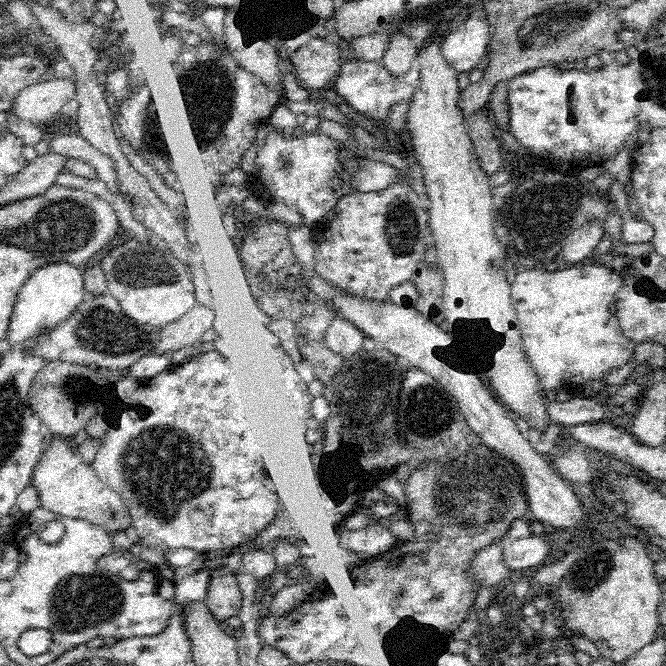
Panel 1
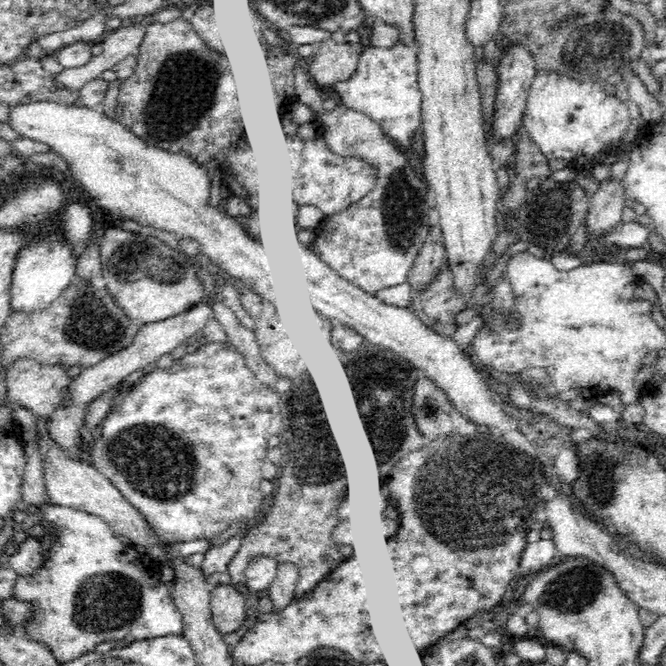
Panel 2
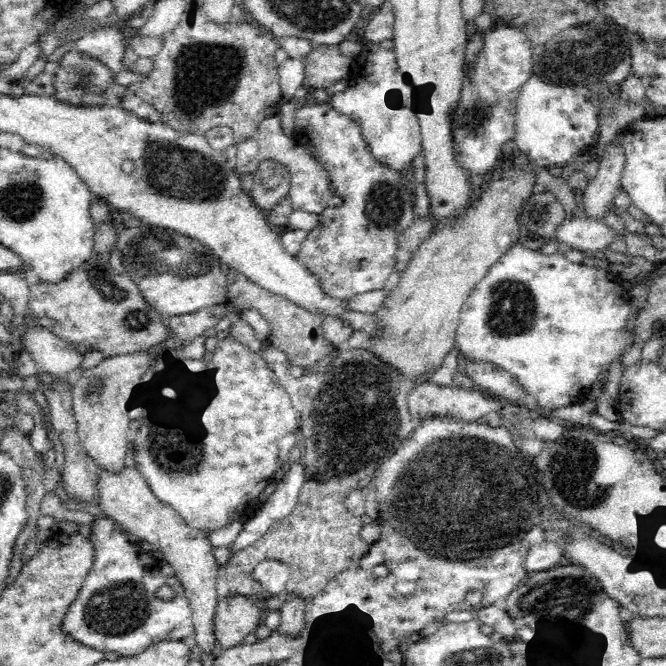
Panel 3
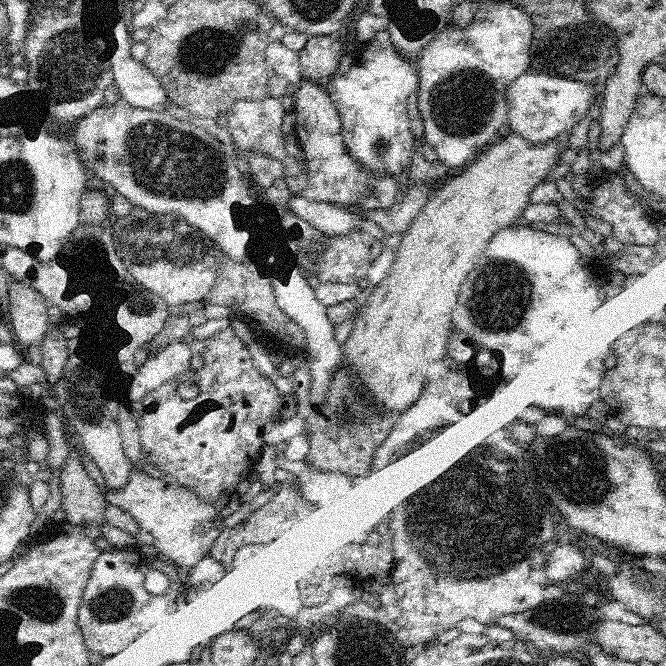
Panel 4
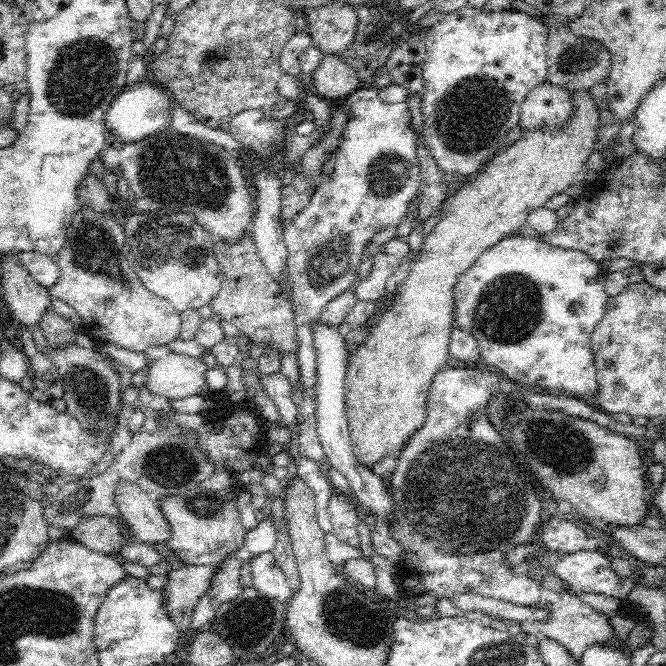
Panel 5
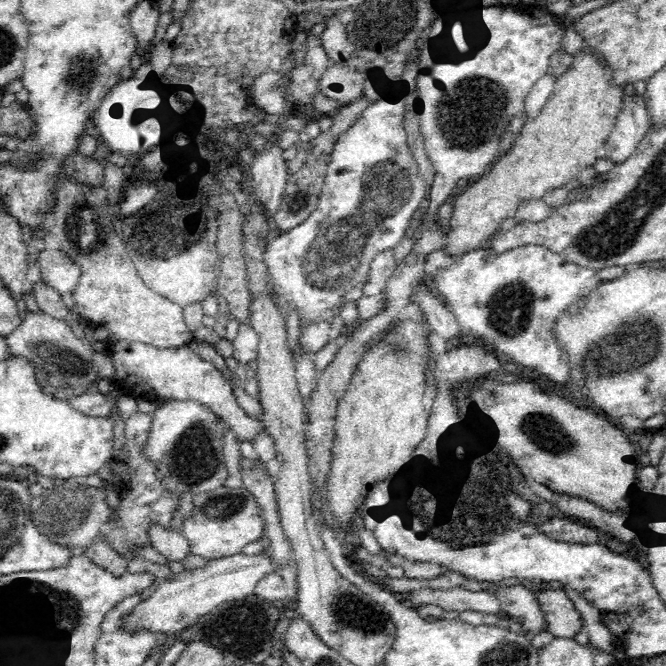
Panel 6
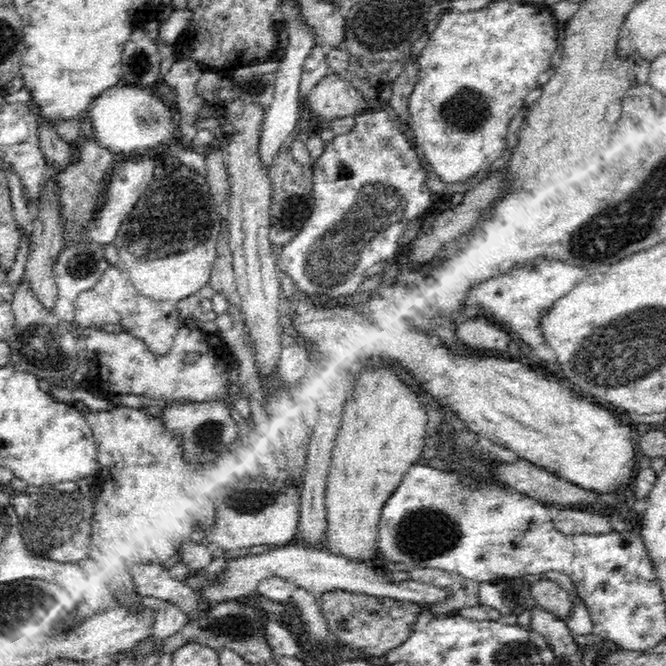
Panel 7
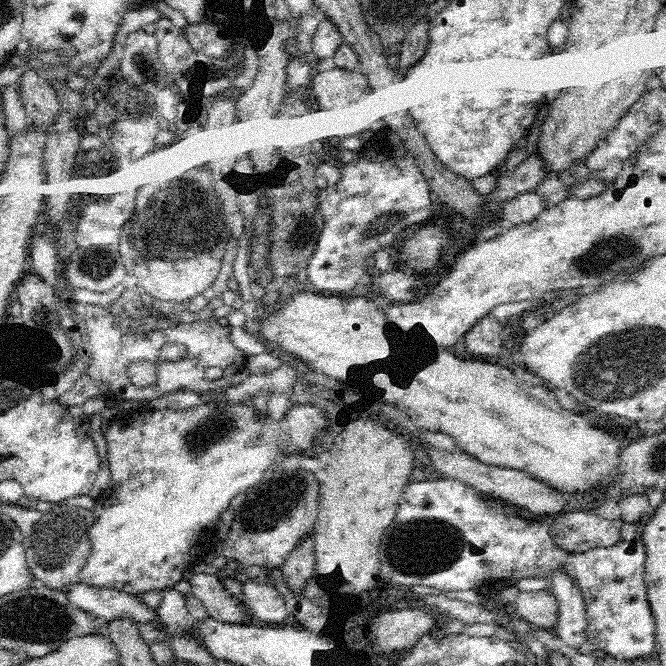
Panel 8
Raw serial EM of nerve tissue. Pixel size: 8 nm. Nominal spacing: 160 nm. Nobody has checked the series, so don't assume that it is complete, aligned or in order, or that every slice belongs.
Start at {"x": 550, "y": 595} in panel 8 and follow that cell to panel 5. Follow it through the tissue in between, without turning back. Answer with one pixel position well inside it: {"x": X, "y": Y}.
{"x": 569, "y": 621}

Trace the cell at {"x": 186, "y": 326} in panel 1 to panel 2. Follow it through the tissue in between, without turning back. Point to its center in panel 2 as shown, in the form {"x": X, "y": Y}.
{"x": 64, "y": 422}

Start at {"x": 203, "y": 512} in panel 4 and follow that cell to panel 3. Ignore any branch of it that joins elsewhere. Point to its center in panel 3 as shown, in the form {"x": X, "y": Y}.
{"x": 127, "y": 498}

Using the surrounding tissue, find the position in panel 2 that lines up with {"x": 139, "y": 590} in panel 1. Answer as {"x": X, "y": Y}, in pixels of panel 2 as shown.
{"x": 150, "y": 585}

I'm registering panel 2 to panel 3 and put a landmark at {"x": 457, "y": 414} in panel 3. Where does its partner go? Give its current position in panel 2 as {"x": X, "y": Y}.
{"x": 471, "y": 411}

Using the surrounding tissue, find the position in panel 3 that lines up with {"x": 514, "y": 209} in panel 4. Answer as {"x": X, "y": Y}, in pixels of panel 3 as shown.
{"x": 523, "y": 221}

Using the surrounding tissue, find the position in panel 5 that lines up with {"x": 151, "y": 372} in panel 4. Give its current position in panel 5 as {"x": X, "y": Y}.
{"x": 157, "y": 381}

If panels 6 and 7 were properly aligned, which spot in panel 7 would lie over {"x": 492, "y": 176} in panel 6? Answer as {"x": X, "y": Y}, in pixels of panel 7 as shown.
{"x": 486, "y": 181}

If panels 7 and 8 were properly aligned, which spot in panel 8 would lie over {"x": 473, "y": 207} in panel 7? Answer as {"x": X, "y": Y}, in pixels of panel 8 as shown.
{"x": 480, "y": 212}

